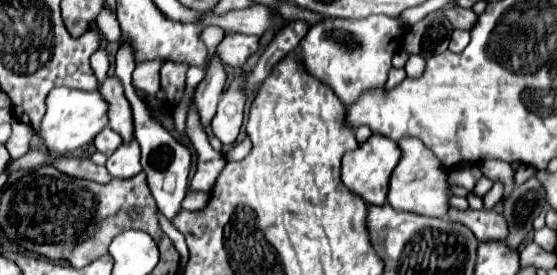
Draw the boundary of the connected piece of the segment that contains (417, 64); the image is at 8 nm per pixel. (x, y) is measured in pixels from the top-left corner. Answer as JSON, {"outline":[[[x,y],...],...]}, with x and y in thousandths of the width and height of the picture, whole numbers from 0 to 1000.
{"outline":[[[734,204],[734,218],[727,225],[727,262],[738,276],[738,284],[749,284],[759,269],[759,247],[763,247],[763,218],[756,204]]]}

